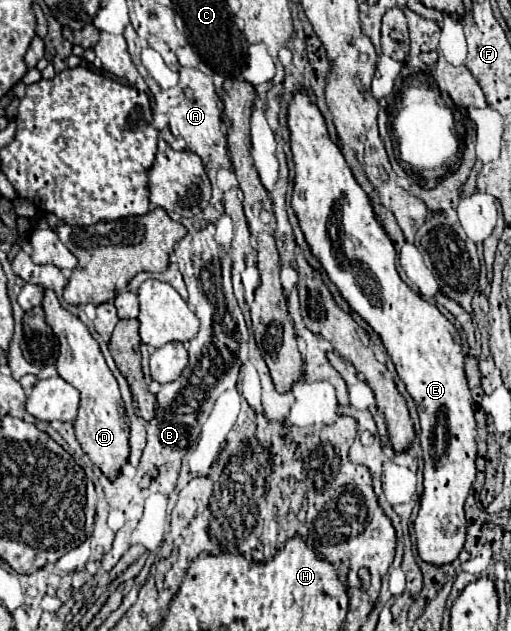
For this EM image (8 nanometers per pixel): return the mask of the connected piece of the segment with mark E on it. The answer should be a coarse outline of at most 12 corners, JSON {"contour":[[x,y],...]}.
{"contour":[[316,97],[288,105],[292,209],[420,415],[422,561],[476,475],[460,333],[396,271]]}

